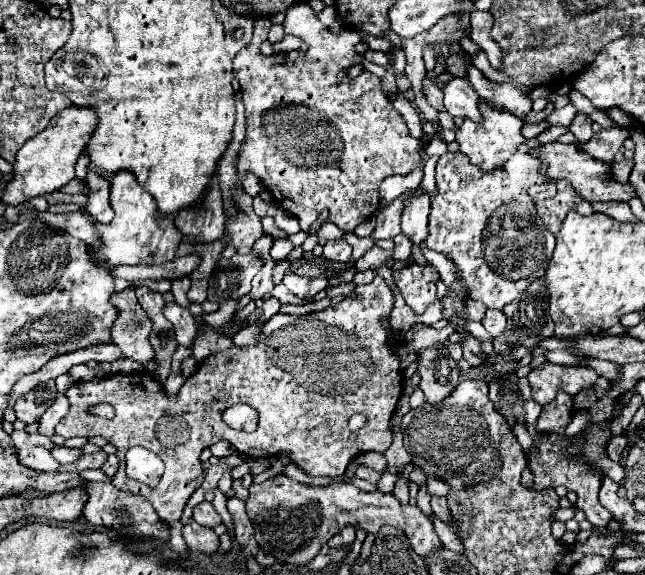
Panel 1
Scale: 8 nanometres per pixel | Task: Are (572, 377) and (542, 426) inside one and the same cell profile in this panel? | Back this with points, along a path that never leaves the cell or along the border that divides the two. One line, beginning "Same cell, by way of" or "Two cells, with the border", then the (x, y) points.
Two cells, with the border (543, 409), (556, 399), (557, 393), (559, 393), (559, 391), (564, 391), (573, 399)

